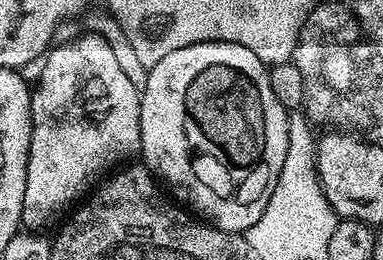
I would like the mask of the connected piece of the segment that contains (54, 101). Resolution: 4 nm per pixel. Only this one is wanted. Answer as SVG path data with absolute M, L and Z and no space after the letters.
M87 33L84 37L75 37L64 45L58 45L46 54L43 70L39 73L39 86L34 86L31 95L31 142L25 175L25 203L21 211L21 222L31 231L42 230L42 225L66 205L74 206L84 196L83 189L90 190L104 174L126 162L126 157L136 152L141 143L141 89L129 83L129 75L121 71L107 37Z

